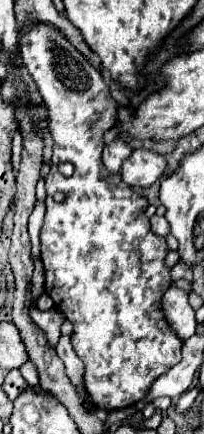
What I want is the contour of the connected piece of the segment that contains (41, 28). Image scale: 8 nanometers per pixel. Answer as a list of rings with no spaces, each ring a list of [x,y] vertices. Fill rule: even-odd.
[[[32,23],[28,25],[26,29],[20,31],[20,57],[24,61],[24,67],[28,69],[28,73],[32,75],[42,99],[44,99],[44,105],[48,105],[48,131],[52,133],[52,139],[54,139],[54,155],[52,155],[52,169],[50,173],[46,175],[46,217],[44,217],[44,227],[42,227],[42,233],[40,233],[40,241],[42,241],[42,263],[44,263],[44,271],[46,271],[46,283],[44,283],[44,289],[46,293],[54,299],[54,303],[58,303],[58,309],[66,315],[66,319],[70,319],[74,323],[74,331],[72,331],[72,345],[78,353],[78,357],[84,361],[84,387],[86,387],[86,393],[90,397],[90,401],[94,403],[94,407],[98,409],[106,409],[106,411],[116,411],[116,409],[124,409],[124,407],[130,407],[134,405],[136,401],[140,401],[148,387],[152,385],[152,381],[158,377],[158,375],[164,375],[168,369],[172,369],[178,361],[180,361],[180,349],[182,349],[182,341],[178,339],[178,335],[170,329],[170,325],[166,323],[164,319],[164,313],[160,309],[160,299],[162,295],[166,293],[168,285],[170,285],[170,269],[164,265],[164,257],[168,253],[168,245],[162,237],[158,237],[156,233],[152,233],[150,229],[150,223],[144,215],[148,203],[144,197],[132,193],[132,189],[128,189],[128,185],[124,185],[120,181],[118,175],[114,173],[108,173],[108,169],[104,169],[104,163],[102,163],[102,149],[104,149],[104,133],[114,125],[116,121],[116,109],[118,109],[118,103],[112,99],[110,95],[110,89],[108,85],[104,83],[102,75],[88,63],[88,59],[66,39],[64,31],[60,31],[58,27],[50,25],[50,23]],[[64,161],[70,161],[74,165],[74,173],[70,177],[64,177],[56,165],[58,163],[64,163]],[[60,191],[60,193],[66,193],[64,201],[56,203],[52,199],[52,195]]]

